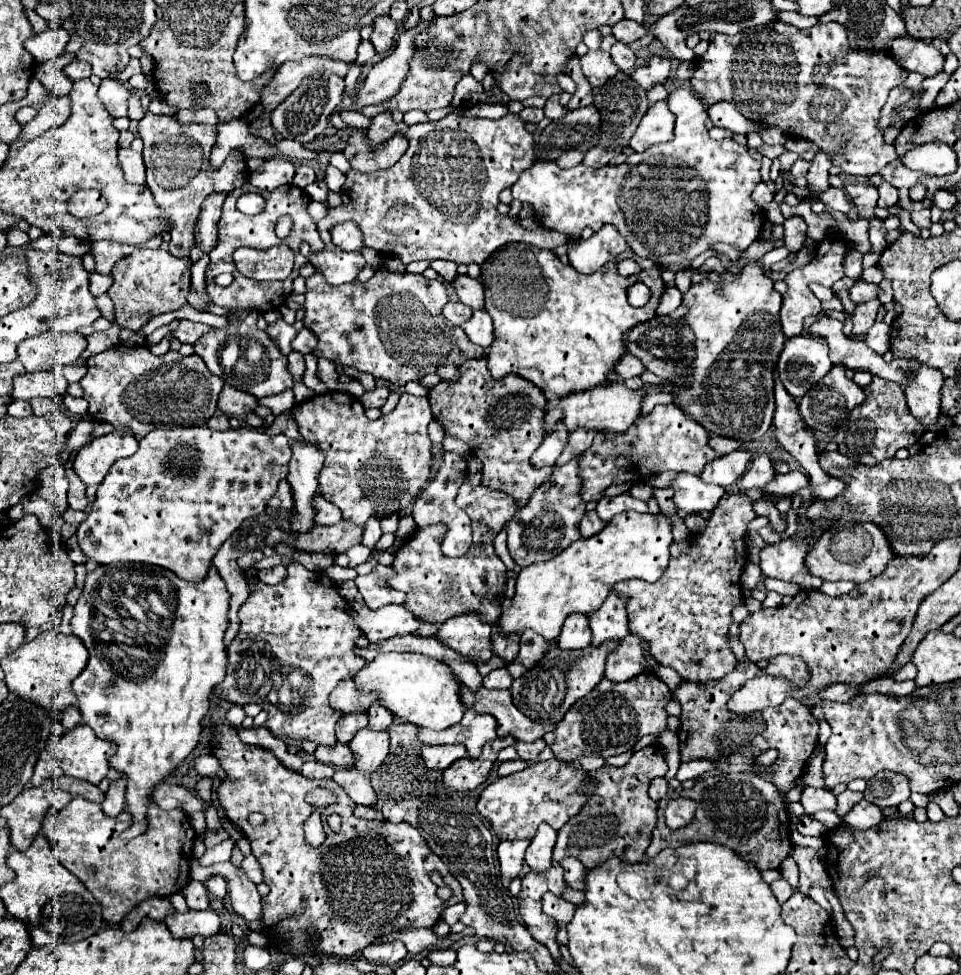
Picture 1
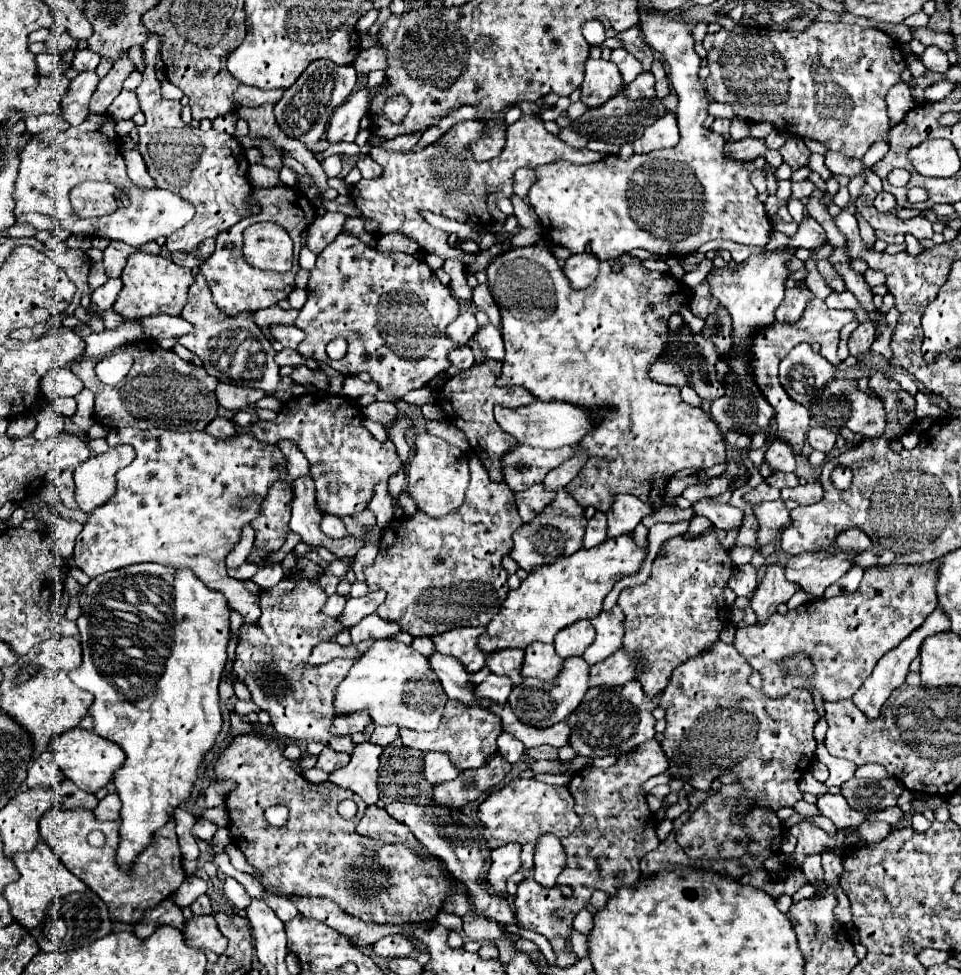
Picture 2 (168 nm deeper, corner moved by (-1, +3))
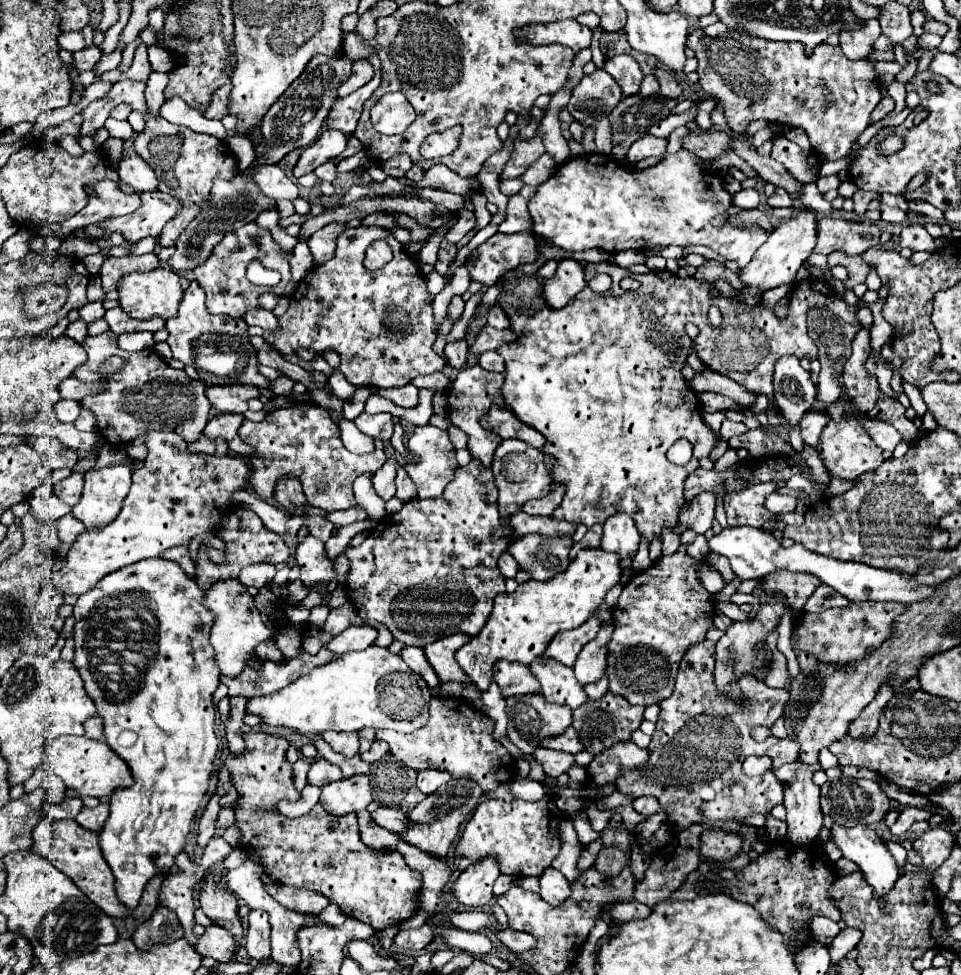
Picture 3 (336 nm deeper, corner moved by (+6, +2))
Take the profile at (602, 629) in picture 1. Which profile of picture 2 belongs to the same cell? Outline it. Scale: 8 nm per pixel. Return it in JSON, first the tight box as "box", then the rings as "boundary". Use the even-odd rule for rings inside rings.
{"box":[583,606,625,666],"boundary":[[[615,606],[609,612],[601,612],[597,618],[591,620],[593,628],[597,630],[597,638],[583,654],[583,660],[589,666],[593,666],[593,664],[613,656],[617,650],[621,650],[623,634],[625,634],[623,622],[625,622],[625,618],[623,618],[623,612],[619,606]]]}

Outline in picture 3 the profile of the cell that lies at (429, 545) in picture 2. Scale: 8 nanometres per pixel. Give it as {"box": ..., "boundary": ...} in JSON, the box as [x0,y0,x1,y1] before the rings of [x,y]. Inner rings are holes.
{"box":[346,459,512,647],"boundary":[[[472,459],[468,465],[456,469],[456,477],[446,489],[444,499],[412,499],[404,503],[398,513],[382,517],[362,545],[346,549],[352,563],[346,581],[348,597],[358,607],[358,615],[364,621],[370,619],[386,625],[394,639],[404,645],[424,647],[452,633],[468,633],[474,637],[492,613],[492,599],[506,591],[504,575],[496,565],[498,557],[512,543],[512,529],[510,535],[504,535],[504,531],[506,529],[500,523],[494,475],[490,467]]]}

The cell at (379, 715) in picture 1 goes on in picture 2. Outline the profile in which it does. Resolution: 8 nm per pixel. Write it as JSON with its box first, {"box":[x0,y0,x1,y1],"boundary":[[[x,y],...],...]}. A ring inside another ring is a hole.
{"box":[369,726,399,748],"boundary":[[[375,726],[375,732],[371,734],[369,742],[387,748],[397,738],[397,732],[399,732],[397,726]]]}

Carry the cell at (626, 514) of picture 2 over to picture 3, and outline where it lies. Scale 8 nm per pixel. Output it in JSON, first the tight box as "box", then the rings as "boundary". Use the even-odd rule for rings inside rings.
{"box":[602,513,640,557],"boundary":[[[626,513],[612,515],[604,523],[604,535],[602,535],[602,549],[610,553],[620,553],[622,557],[636,553],[640,543],[640,533],[634,525],[634,521]]]}

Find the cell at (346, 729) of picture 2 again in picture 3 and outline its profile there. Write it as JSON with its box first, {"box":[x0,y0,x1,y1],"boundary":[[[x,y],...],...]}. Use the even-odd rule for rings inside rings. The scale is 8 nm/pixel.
{"box":[322,731,358,755],"boundary":[[[324,731],[322,733],[324,741],[338,753],[342,755],[356,755],[358,753],[358,733],[340,733],[340,731]]]}

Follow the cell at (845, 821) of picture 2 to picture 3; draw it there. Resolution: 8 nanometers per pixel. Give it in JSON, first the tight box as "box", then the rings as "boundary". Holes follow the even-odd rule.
{"box":[830,825,900,897],"boundary":[[[834,825],[830,831],[830,839],[838,845],[846,859],[854,861],[864,871],[866,881],[874,887],[874,893],[878,897],[894,887],[896,879],[900,877],[898,867],[874,829],[866,825]]]}

